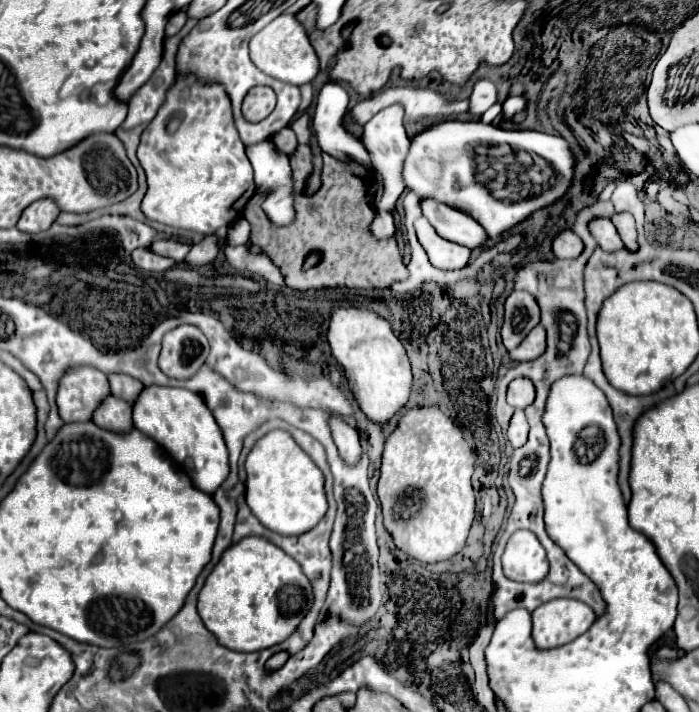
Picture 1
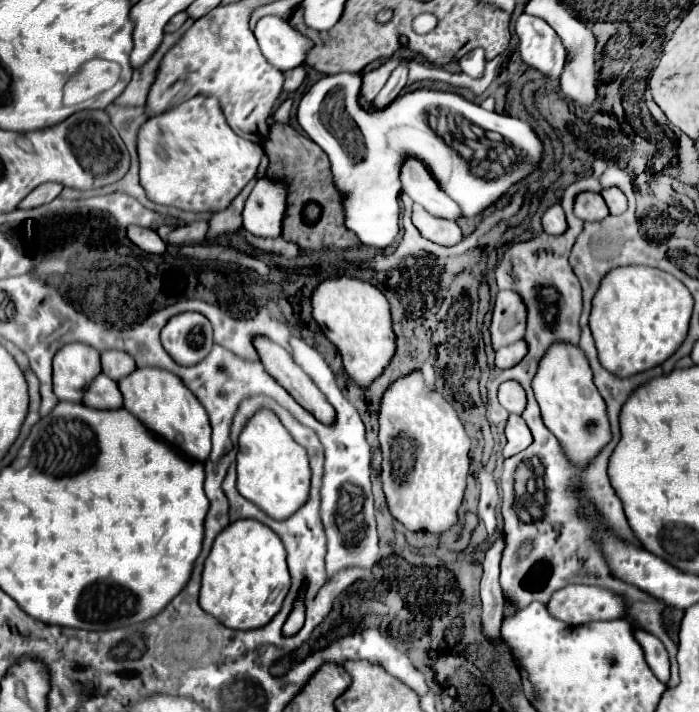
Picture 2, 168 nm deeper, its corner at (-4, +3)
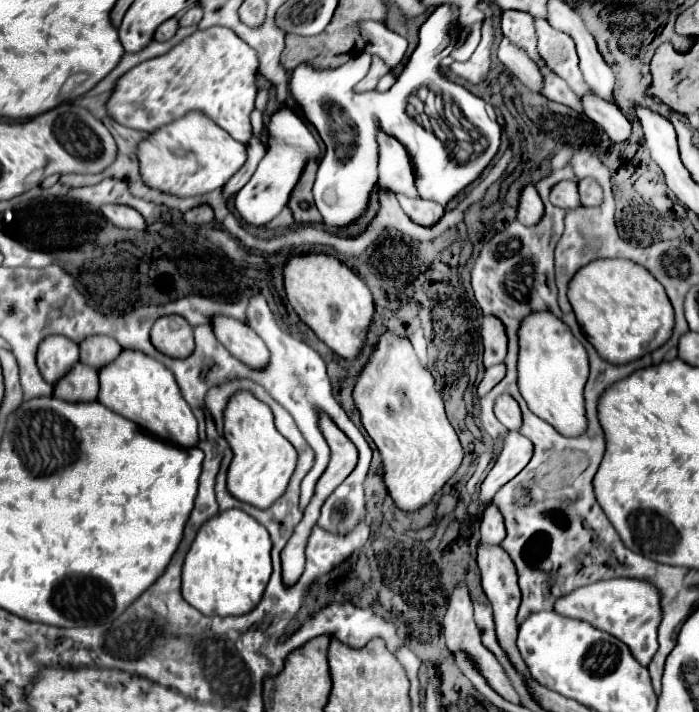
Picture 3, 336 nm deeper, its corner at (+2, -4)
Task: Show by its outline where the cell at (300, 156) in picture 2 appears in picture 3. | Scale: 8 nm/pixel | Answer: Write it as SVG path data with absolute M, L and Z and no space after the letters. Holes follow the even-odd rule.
M313 159L313 161L307 161L303 173L301 173L301 179L297 181L293 193L291 193L291 199L289 199L289 209L293 213L293 219L295 223L323 223L323 217L321 213L315 209L315 201L311 197L311 187L315 183L315 173L317 173L317 167L319 167L319 161Z

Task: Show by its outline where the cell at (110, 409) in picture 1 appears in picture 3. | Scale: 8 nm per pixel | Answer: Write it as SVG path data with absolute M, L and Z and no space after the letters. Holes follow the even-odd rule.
M77 363L63 381L59 381L53 389L53 395L67 403L91 403L97 401L99 395L99 373L95 369Z

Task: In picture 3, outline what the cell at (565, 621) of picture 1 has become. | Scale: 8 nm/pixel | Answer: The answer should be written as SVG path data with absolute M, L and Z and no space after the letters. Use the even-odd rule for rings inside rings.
M635 579L597 581L559 597L559 601L555 601L555 611L563 617L587 621L589 625L617 637L631 649L633 657L643 667L649 667L653 655L659 649L657 627L661 619L661 607L659 607L659 591L651 583Z

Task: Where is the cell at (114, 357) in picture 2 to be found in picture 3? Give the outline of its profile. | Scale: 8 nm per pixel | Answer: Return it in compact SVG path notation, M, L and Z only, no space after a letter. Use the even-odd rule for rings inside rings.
M87 337L83 341L83 345L79 345L81 349L81 363L91 365L93 369L103 369L105 365L109 365L111 361L115 361L119 357L119 353L123 351L121 345L111 339L111 337Z

